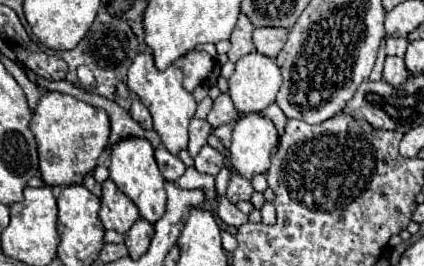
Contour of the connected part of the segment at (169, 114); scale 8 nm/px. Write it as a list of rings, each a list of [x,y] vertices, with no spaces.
[[[138,52],[134,62],[128,68],[128,88],[148,106],[152,120],[154,120],[154,130],[160,134],[164,146],[172,154],[178,154],[182,148],[186,148],[188,146],[188,124],[194,118],[196,100],[192,98],[190,92],[182,88],[182,70],[172,64],[162,72],[154,66],[154,58],[150,52]]]

